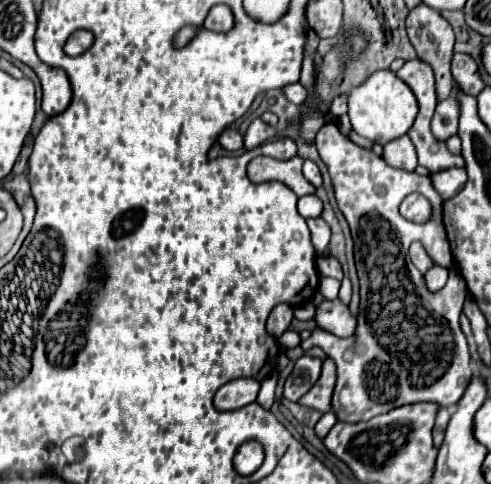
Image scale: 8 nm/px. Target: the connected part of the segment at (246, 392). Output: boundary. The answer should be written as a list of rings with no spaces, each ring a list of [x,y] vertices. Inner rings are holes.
[[[241,377],[225,383],[215,393],[215,407],[219,411],[233,411],[241,409],[257,399],[259,393],[259,381],[253,377]]]

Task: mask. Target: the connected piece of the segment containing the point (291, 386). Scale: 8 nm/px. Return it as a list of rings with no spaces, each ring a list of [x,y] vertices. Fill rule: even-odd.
[[[309,355],[299,357],[295,361],[291,375],[285,381],[285,391],[283,391],[285,399],[299,401],[299,397],[303,397],[311,389],[315,379],[319,379],[319,375],[321,375],[321,359]]]

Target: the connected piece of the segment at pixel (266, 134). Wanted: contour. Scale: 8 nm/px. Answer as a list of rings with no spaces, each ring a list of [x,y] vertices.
[[[255,119],[245,133],[245,149],[255,149],[255,147],[267,143],[269,139],[273,139],[275,135],[277,135],[277,131],[271,125],[263,123],[261,119]]]

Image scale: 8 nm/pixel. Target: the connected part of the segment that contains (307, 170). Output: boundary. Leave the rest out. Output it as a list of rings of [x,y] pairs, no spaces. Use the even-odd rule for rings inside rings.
[[[305,159],[305,163],[303,163],[303,175],[305,175],[305,179],[307,179],[309,183],[313,183],[315,187],[321,187],[321,185],[323,185],[319,167],[317,167],[311,159]]]

